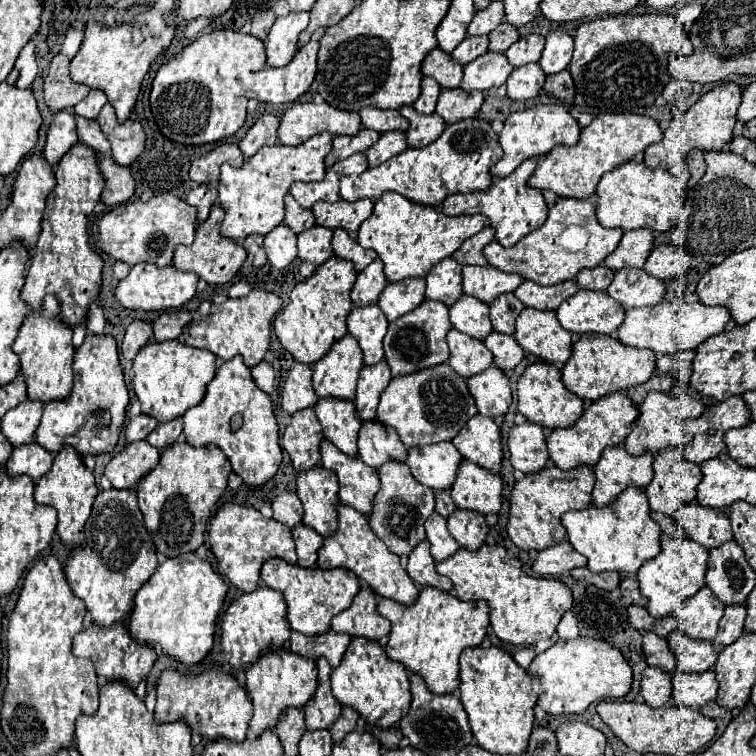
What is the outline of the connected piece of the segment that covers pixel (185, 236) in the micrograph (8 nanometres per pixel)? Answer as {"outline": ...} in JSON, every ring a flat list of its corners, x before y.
{"outline":[[164,192,148,202,134,200,112,208,98,220,98,248,116,260,130,266,138,262,152,262,158,266,172,264,172,256,178,244,190,244,194,240,196,228,196,208,180,200,178,196]]}

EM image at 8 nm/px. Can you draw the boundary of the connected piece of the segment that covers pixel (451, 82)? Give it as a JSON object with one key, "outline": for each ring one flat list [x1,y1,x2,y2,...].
{"outline":[[434,48,422,62,422,74,438,80,442,88,458,88,462,82,462,64,452,60,444,50]]}

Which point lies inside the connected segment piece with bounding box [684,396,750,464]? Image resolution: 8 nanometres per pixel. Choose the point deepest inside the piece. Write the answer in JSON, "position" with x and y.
{"position":[707,431]}

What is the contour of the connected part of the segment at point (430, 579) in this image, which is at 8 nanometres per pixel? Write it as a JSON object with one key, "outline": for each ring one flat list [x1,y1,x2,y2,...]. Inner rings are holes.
{"outline":[[422,540,410,554,408,554,408,566,406,572,414,582,420,586,436,586,440,590,452,590,450,578,440,576,436,572,436,562,430,554,430,544,428,540]]}

